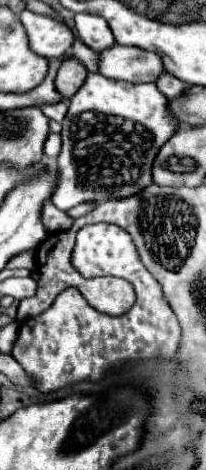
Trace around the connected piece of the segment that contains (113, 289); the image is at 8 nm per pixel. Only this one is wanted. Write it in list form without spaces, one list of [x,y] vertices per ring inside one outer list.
[[[81,276],[81,294],[85,296],[85,300],[99,312],[103,314],[111,314],[111,316],[121,316],[125,314],[131,304],[135,302],[135,290],[133,286],[127,282],[127,280],[121,280],[121,278],[91,278],[91,280],[85,280]]]

